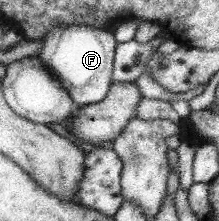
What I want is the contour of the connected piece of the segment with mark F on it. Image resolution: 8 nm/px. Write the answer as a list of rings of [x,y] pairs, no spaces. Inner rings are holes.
[[[73,24],[72,27],[53,26],[38,42],[41,47],[33,57],[46,65],[46,72],[50,72],[50,76],[54,76],[54,80],[58,80],[58,84],[68,92],[74,106],[97,104],[104,99],[112,84],[113,58],[117,45],[110,30],[86,27],[83,24]]]

